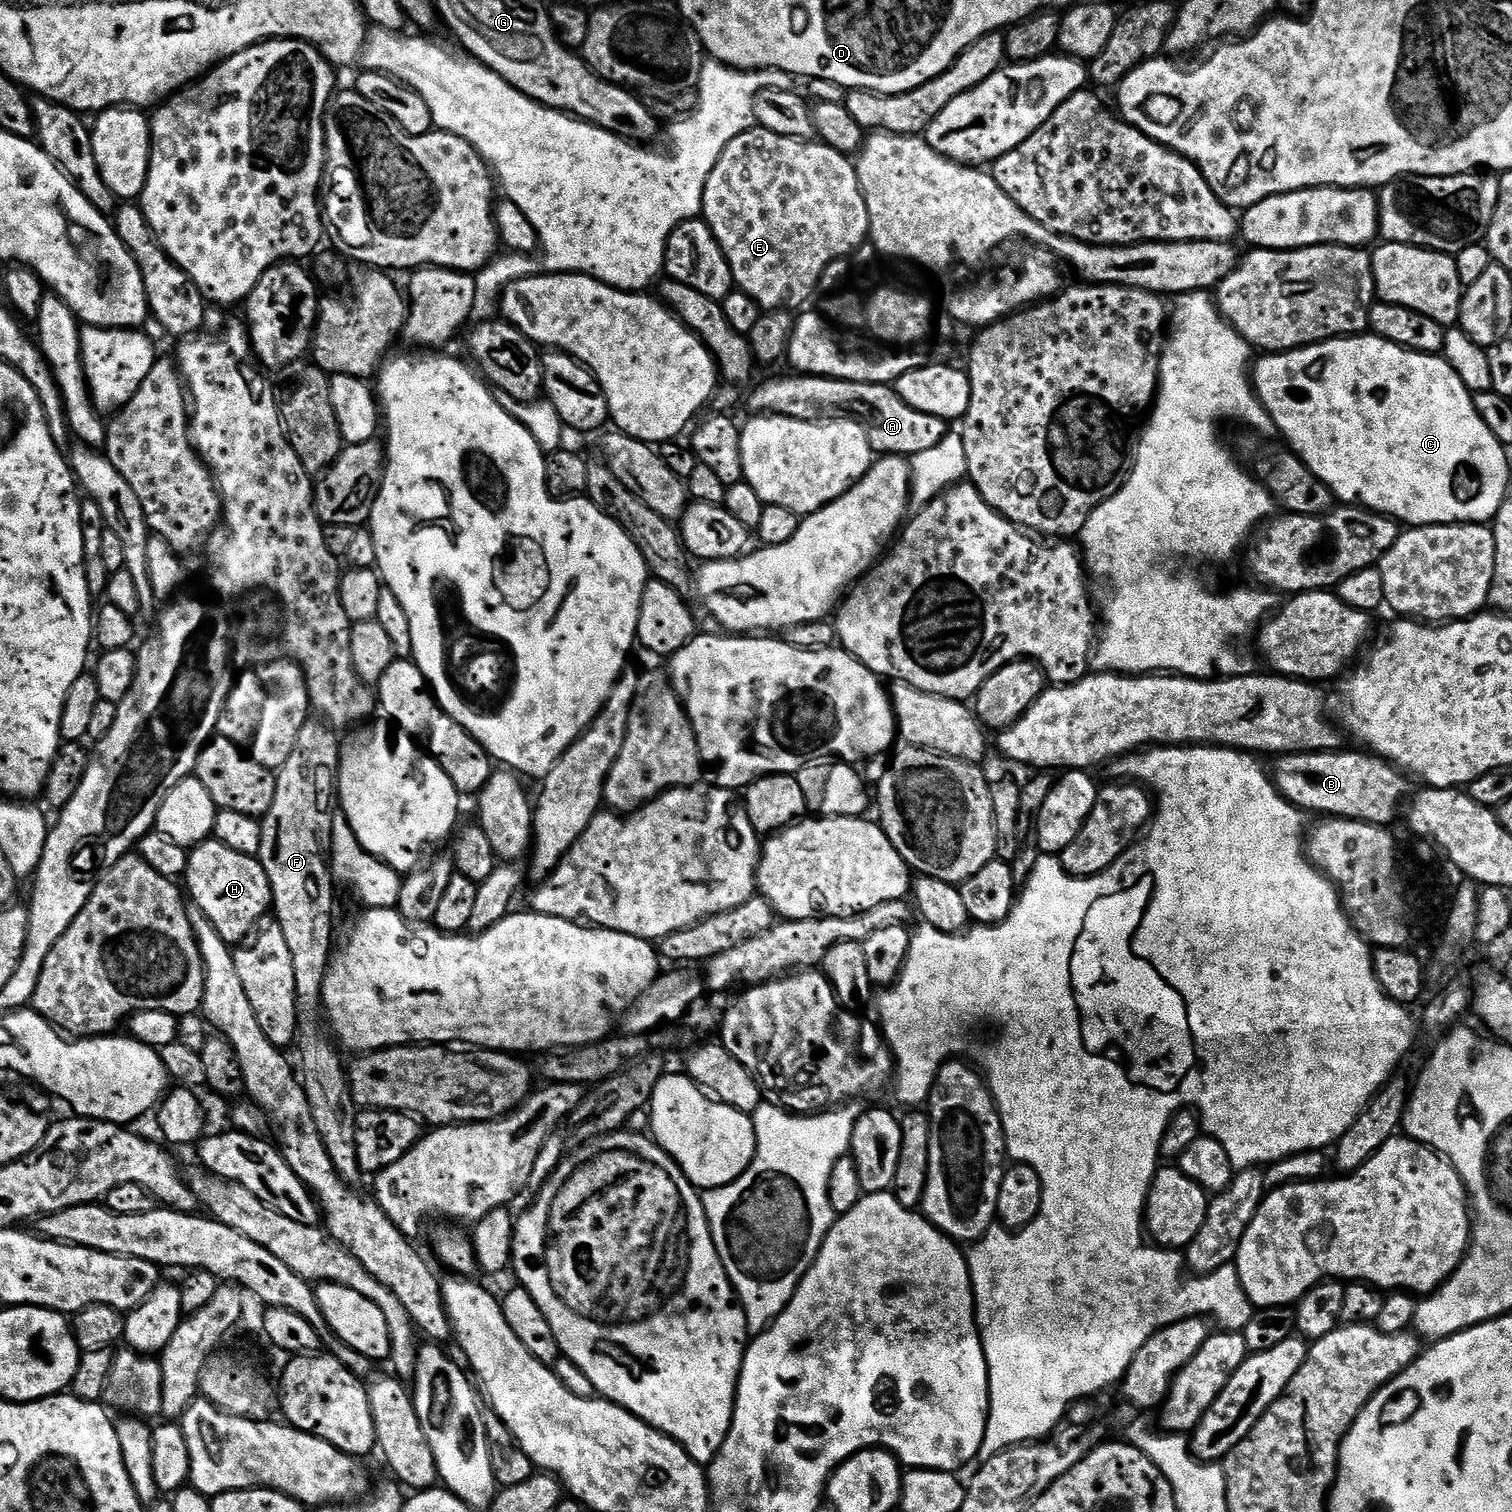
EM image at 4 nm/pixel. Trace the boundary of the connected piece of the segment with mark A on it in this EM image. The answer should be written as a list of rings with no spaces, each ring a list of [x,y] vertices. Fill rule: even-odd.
[[[791,374],[792,376],[780,376],[777,380],[768,380],[765,384],[760,384],[752,393],[747,393],[746,404],[748,400],[749,413],[752,414],[771,414],[773,416],[789,416],[795,420],[815,420],[817,422],[823,421],[825,418],[843,418],[845,420],[857,420],[864,429],[868,431],[868,441],[872,447],[873,453],[887,454],[890,456],[902,456],[911,458],[922,454],[922,450],[930,450],[934,446],[938,446],[938,442],[942,442],[942,438],[949,435],[949,425],[942,418],[934,418],[934,414],[922,414],[918,410],[914,410],[906,402],[902,402],[902,398],[896,393],[895,387],[887,384],[863,384],[862,382],[846,382],[845,380],[835,380],[834,378],[826,378],[825,376],[806,376],[803,374]]]

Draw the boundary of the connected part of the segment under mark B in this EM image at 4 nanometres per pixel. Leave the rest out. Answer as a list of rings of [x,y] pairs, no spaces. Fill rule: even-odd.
[[[1325,750],[1322,752],[1293,752],[1291,754],[1284,754],[1279,757],[1280,760],[1276,764],[1276,769],[1271,769],[1270,775],[1272,783],[1275,784],[1280,795],[1285,796],[1287,800],[1296,808],[1303,810],[1305,813],[1321,812],[1319,815],[1324,818],[1343,818],[1345,820],[1361,820],[1367,824],[1382,824],[1385,826],[1391,825],[1391,820],[1396,815],[1401,815],[1402,809],[1405,807],[1406,801],[1409,799],[1410,791],[1408,792],[1409,777],[1401,772],[1394,764],[1389,764],[1387,760],[1380,756],[1373,756],[1364,750],[1356,750],[1360,752],[1344,752],[1345,750]]]

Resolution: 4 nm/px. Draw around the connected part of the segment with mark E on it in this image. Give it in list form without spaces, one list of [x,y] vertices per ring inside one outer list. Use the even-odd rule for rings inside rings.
[[[753,126],[747,132],[738,134],[738,138],[734,138],[734,142],[730,142],[730,146],[726,146],[726,150],[722,150],[714,170],[710,170],[710,178],[706,178],[702,219],[708,223],[714,238],[726,254],[735,287],[750,298],[754,298],[754,302],[759,308],[769,312],[803,309],[807,305],[804,303],[811,298],[812,291],[815,293],[819,289],[822,270],[826,270],[826,266],[830,266],[830,262],[851,257],[856,249],[869,239],[870,214],[866,210],[866,198],[860,189],[855,163],[828,144],[820,143],[819,139],[799,140],[793,136],[774,134],[759,126]]]

